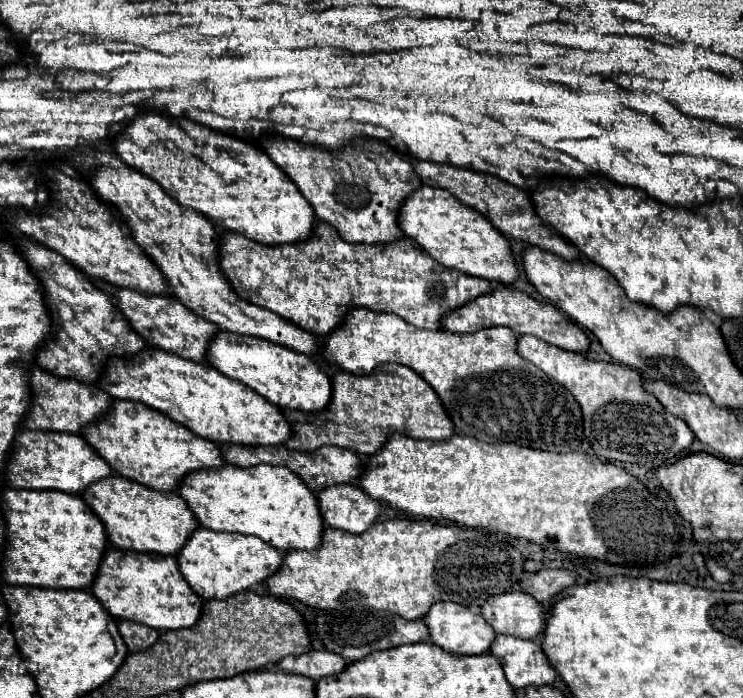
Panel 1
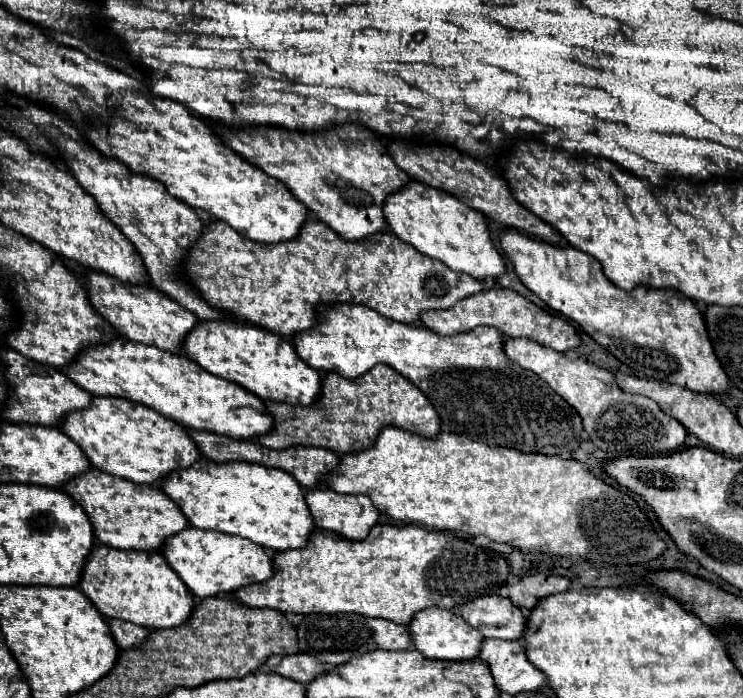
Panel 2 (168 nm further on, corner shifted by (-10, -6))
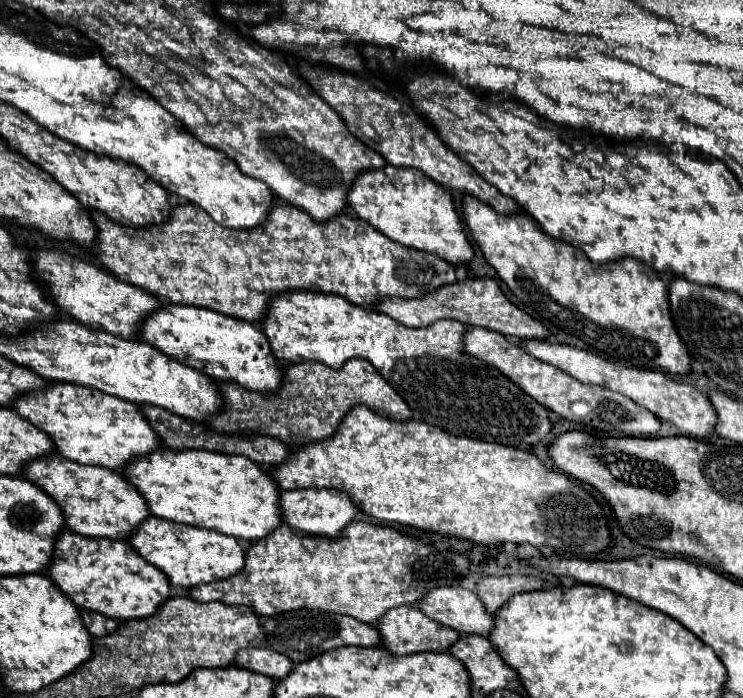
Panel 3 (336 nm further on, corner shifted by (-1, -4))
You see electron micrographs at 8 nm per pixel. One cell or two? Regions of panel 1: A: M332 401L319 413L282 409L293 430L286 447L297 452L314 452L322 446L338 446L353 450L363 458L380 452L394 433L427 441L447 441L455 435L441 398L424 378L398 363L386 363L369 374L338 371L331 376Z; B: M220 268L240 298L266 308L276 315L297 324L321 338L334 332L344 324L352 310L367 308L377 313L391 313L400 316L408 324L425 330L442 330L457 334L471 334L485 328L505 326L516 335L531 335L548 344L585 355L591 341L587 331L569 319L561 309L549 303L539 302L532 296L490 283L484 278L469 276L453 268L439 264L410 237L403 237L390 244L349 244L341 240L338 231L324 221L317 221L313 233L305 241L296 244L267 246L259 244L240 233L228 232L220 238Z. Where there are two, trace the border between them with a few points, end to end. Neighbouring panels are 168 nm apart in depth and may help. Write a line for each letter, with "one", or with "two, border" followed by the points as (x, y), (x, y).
A: one
B: two, border (494, 285), (488, 293), (451, 309), (441, 319), (443, 328)

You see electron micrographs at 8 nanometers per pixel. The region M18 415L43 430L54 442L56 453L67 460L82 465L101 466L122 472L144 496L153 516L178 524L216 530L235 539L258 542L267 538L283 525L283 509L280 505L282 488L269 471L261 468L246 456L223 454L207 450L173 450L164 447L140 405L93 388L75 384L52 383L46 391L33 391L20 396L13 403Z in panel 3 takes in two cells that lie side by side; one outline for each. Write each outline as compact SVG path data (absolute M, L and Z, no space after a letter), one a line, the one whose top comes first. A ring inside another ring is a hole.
M52 383L46 391L33 391L17 398L12 410L48 434L56 453L82 465L101 466L123 473L128 463L152 455L164 445L140 405L93 388Z
M162 447L128 463L122 475L144 496L153 516L258 542L283 525L282 488L269 471L246 456Z

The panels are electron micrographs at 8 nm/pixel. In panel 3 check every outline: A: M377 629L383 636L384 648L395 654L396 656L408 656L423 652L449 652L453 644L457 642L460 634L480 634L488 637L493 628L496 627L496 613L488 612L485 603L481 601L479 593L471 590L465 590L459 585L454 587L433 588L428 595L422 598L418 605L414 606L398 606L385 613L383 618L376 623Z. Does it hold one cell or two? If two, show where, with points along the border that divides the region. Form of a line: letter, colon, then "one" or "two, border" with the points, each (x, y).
A: two, border (418, 605), (426, 615), (448, 627), (452, 627), (458, 632)

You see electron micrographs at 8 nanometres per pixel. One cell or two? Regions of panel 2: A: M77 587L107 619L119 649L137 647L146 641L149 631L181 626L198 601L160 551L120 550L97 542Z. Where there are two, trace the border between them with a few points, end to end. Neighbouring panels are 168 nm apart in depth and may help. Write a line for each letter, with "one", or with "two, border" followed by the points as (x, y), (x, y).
A: two, border (107, 619), (111, 617), (125, 619), (142, 625), (148, 631)

